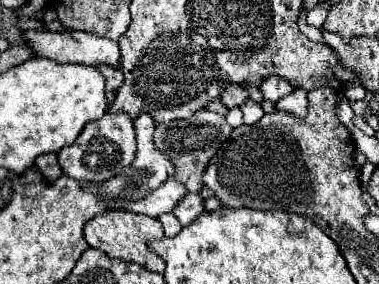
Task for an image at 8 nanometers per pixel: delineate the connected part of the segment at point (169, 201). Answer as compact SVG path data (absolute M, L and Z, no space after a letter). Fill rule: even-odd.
M169 178L161 188L153 190L151 196L147 196L145 200L131 202L131 204L121 202L121 200L111 200L111 208L125 208L125 210L131 210L137 214L157 218L163 212L173 212L173 208L179 204L179 200L183 200L185 194L187 194L187 190L183 188L183 184Z

